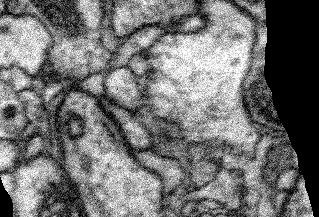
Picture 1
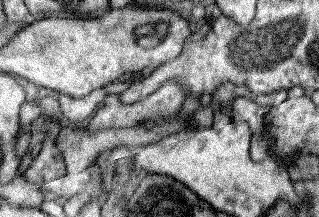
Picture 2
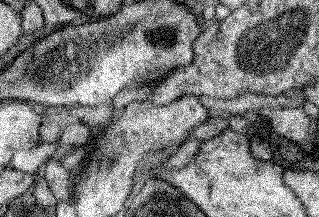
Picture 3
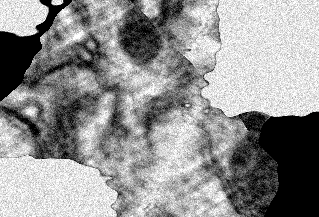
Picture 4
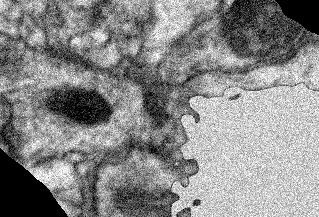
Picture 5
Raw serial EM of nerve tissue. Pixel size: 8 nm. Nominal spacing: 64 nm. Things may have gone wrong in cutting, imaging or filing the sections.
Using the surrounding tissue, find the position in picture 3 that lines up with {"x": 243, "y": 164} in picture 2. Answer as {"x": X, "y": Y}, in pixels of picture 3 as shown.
{"x": 243, "y": 171}

